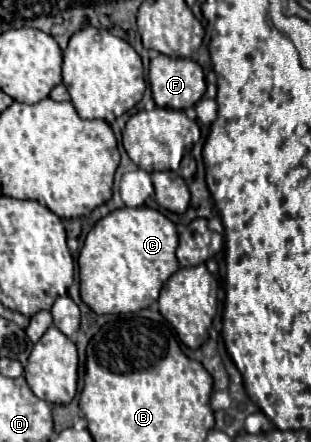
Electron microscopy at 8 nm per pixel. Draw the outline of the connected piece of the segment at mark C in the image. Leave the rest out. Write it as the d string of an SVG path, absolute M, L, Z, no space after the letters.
M120 208L96 222L86 236L80 266L80 296L96 314L130 314L158 300L162 284L178 272L176 226L158 210Z

